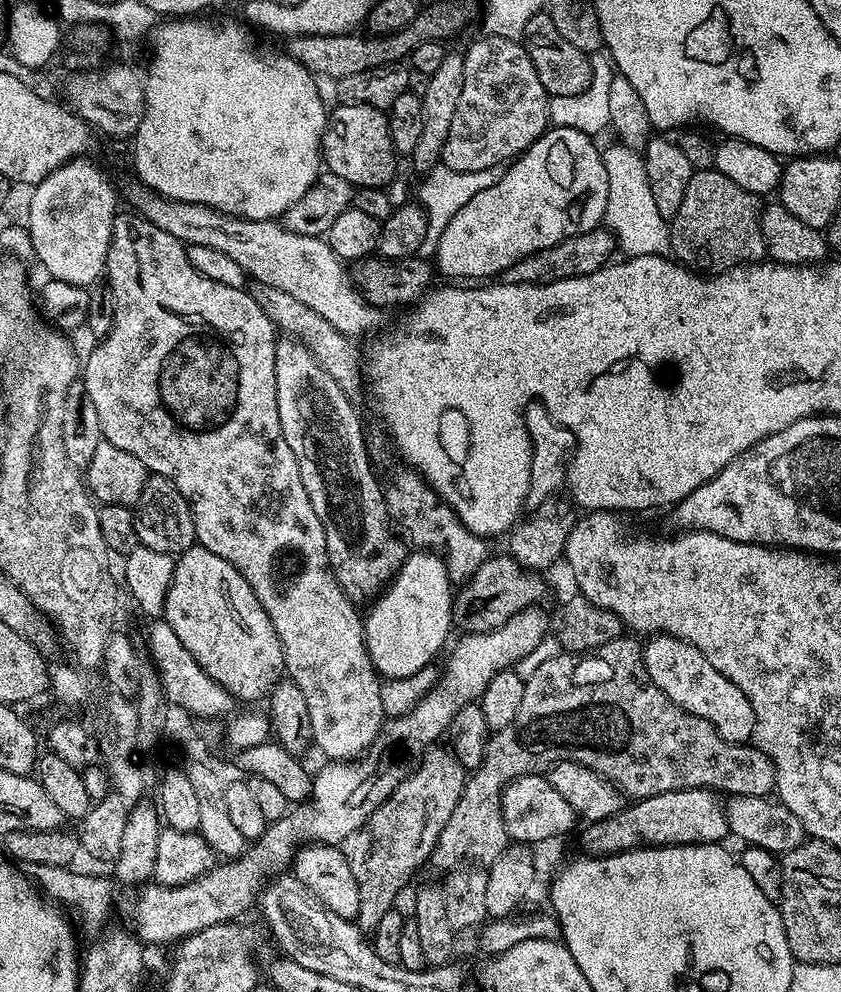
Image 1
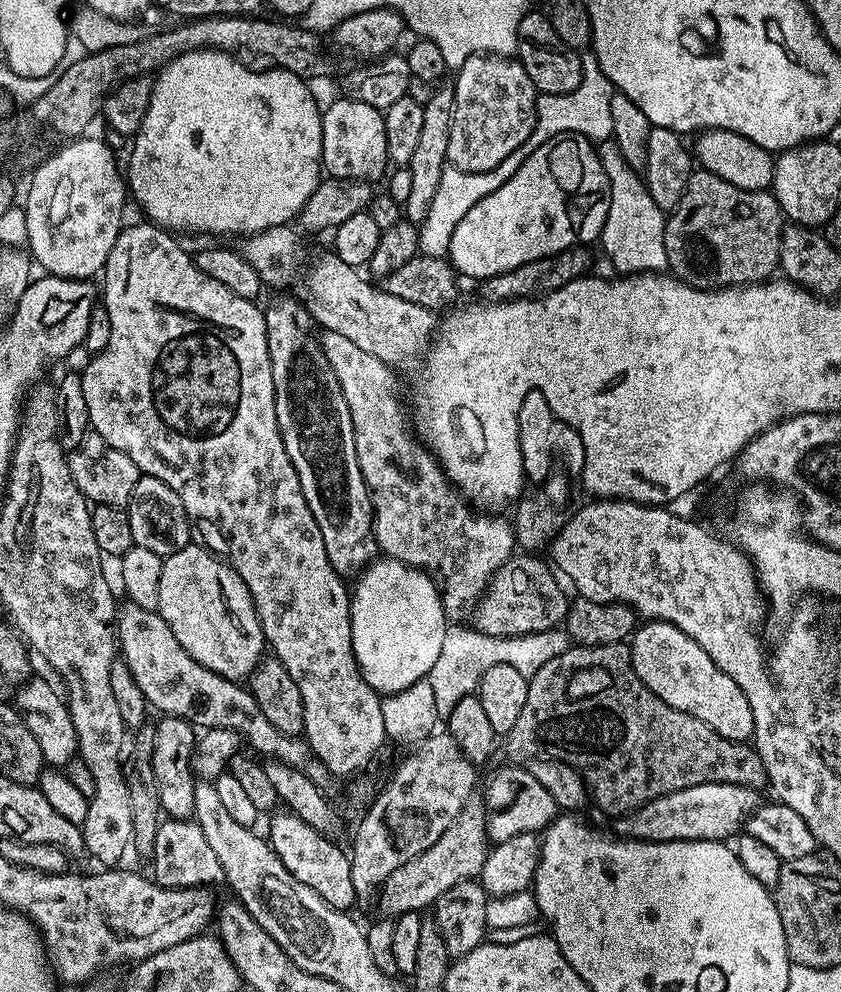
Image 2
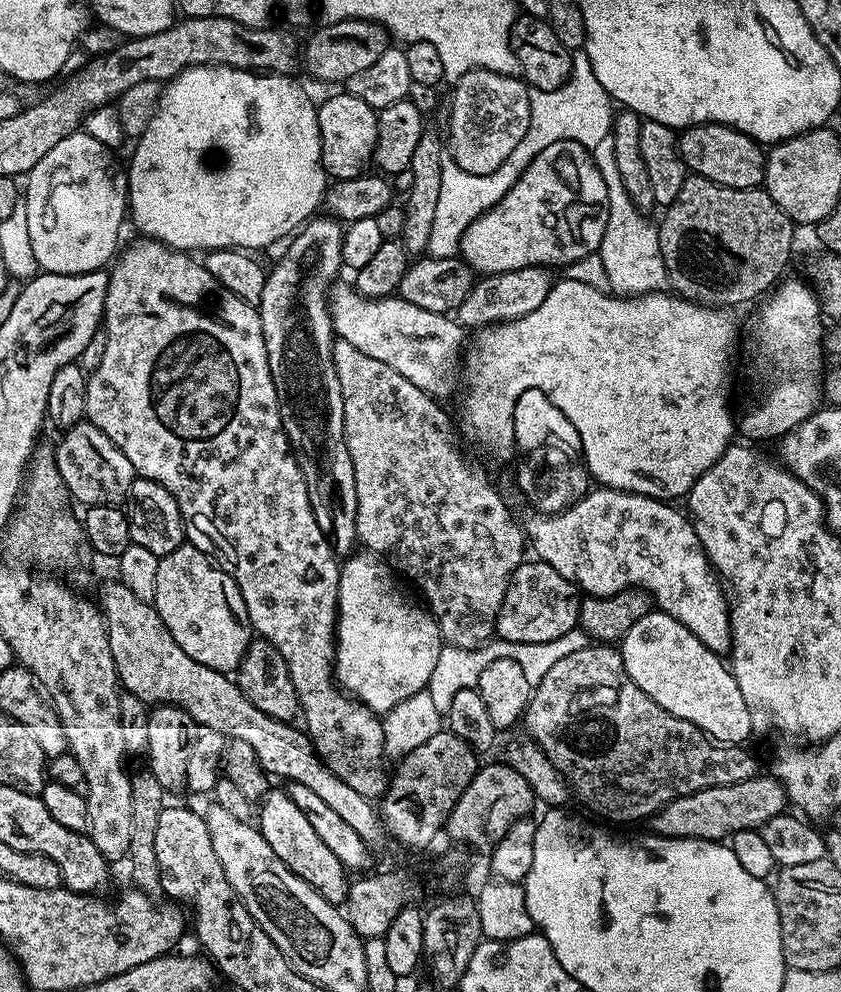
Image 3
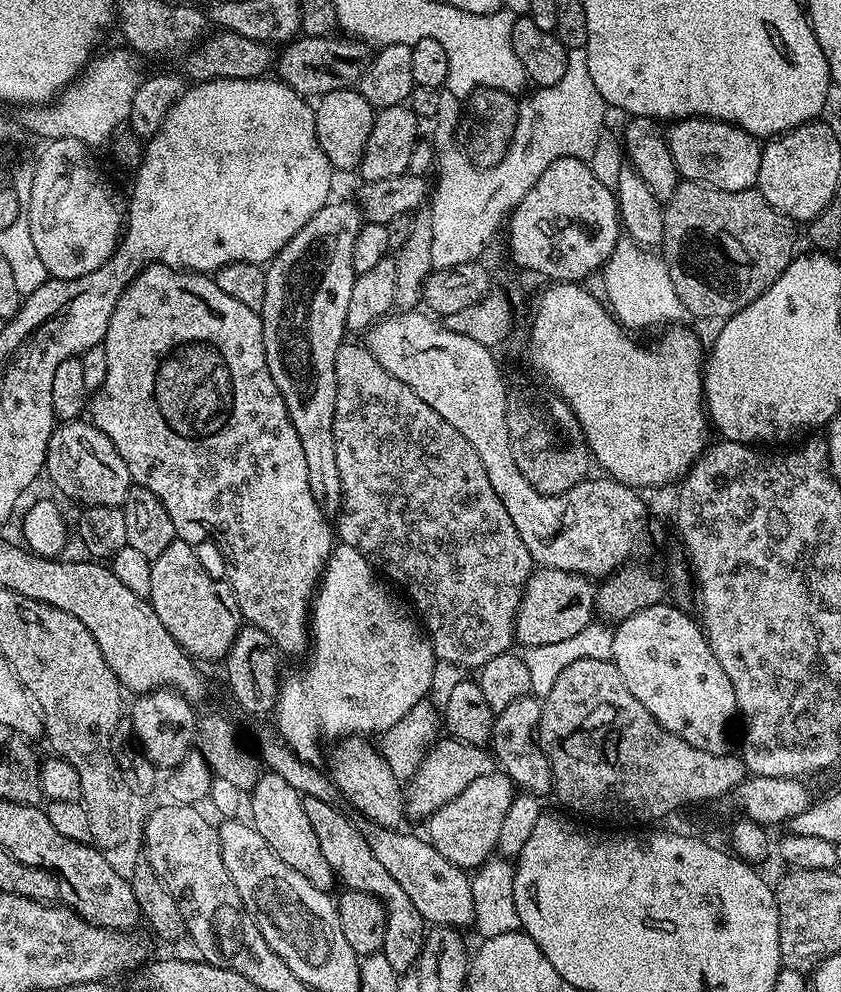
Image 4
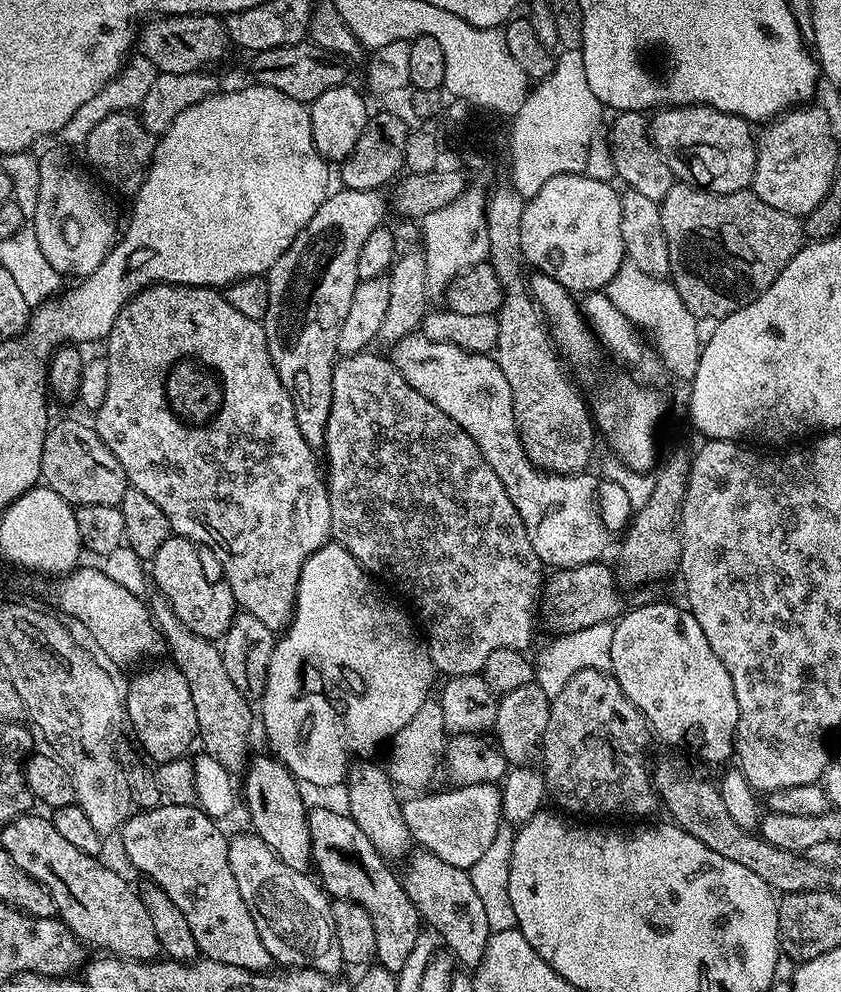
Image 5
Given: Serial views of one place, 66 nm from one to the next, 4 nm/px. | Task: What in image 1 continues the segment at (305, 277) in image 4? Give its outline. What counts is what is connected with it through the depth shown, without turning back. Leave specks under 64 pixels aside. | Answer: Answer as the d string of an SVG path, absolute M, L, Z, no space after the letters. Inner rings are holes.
M280 338L276 342L274 358L274 382L278 394L278 418L286 446L294 450L298 462L298 474L302 474L302 486L314 506L314 514L322 522L326 534L328 561L332 567L338 586L353 602L371 601L380 595L396 571L404 565L406 544L394 531L394 525L388 518L388 507L384 502L384 488L376 481L372 473L372 464L368 461L368 450L364 446L364 430L360 426L360 416L351 404L349 393L343 392L322 370L322 366L310 354L310 350L298 340Z

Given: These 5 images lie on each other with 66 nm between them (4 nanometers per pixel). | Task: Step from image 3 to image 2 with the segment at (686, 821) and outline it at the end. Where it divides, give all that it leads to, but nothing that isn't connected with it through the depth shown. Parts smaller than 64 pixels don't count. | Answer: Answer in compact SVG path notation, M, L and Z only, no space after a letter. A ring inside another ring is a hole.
M699 784L662 794L632 812L625 812L615 821L615 831L624 838L637 840L718 840L727 841L727 836L735 837L745 827L746 821L762 803L761 793L754 788L734 786L733 784Z

